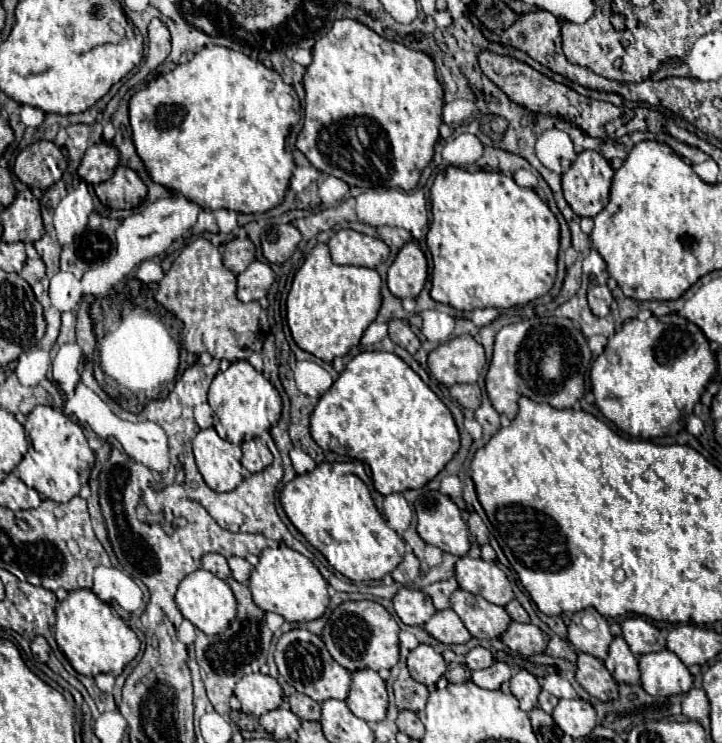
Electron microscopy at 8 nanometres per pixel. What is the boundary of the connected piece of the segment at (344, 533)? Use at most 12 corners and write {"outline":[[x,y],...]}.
{"outline":[[358,460],[296,475],[280,501],[338,573],[378,581],[404,541]]}

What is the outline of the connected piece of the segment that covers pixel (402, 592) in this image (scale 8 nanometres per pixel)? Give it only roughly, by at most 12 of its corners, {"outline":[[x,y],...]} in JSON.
{"outline":[[398,589],[394,609],[406,625],[424,625],[436,613],[424,591]]}

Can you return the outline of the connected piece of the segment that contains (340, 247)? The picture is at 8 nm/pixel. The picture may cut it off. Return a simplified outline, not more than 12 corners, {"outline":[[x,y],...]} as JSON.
{"outline":[[338,231],[328,247],[336,265],[374,269],[390,255],[382,239]]}

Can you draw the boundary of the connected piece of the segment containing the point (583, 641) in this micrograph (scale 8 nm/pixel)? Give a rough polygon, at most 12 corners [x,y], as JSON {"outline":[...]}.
{"outline":[[584,611],[572,615],[568,641],[578,651],[604,661],[612,633],[598,611],[596,629],[582,625]]}

